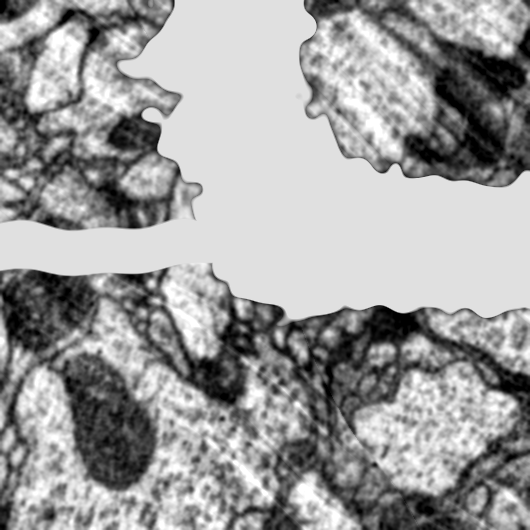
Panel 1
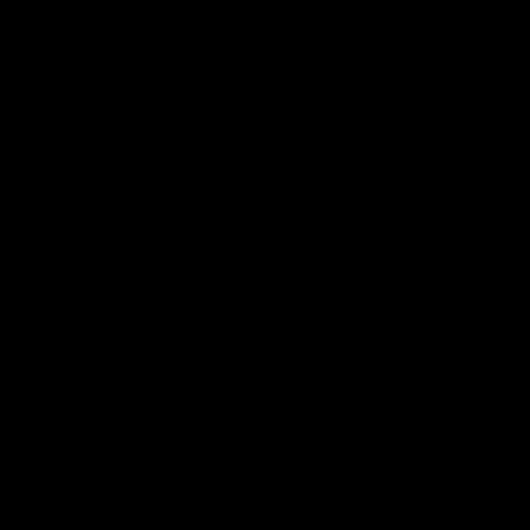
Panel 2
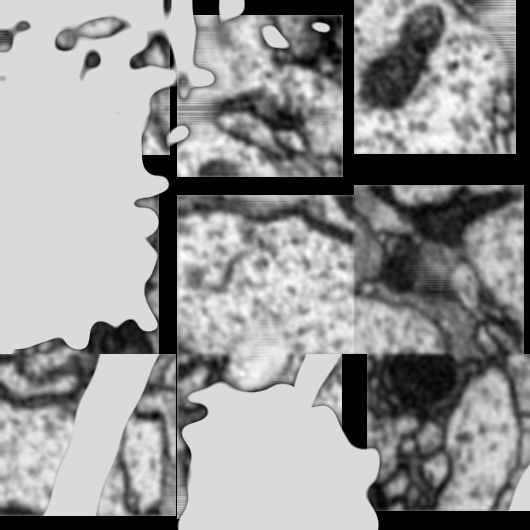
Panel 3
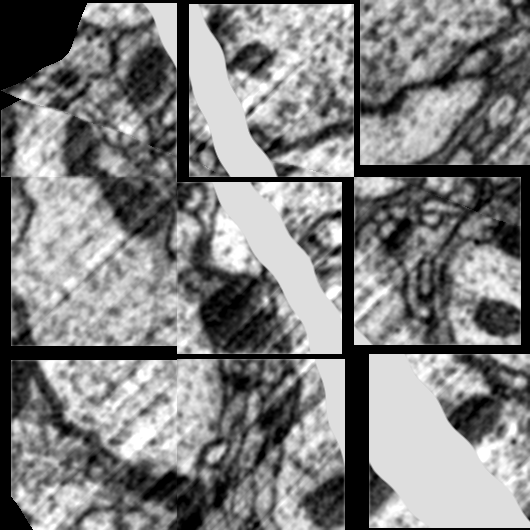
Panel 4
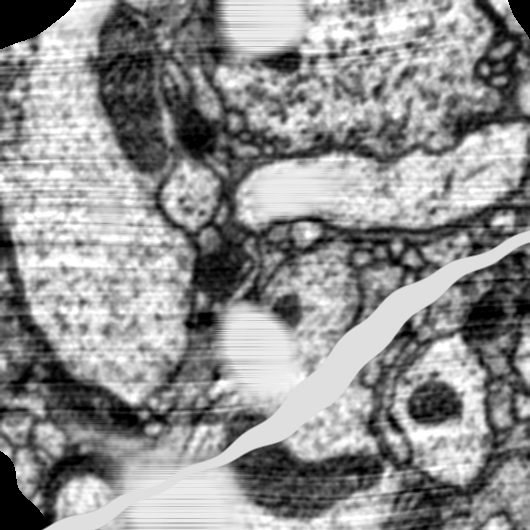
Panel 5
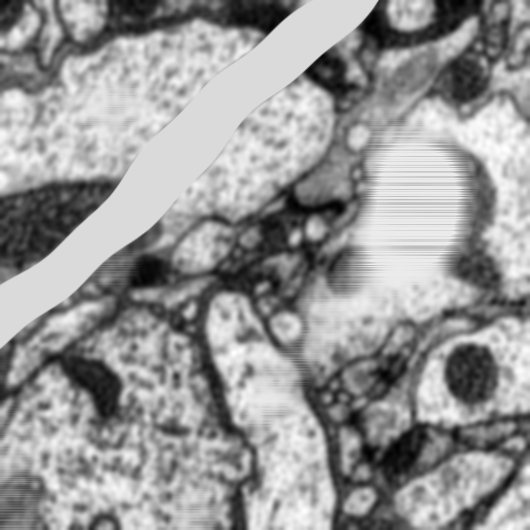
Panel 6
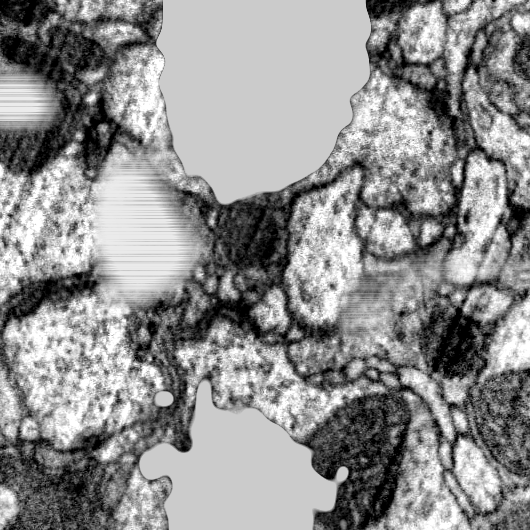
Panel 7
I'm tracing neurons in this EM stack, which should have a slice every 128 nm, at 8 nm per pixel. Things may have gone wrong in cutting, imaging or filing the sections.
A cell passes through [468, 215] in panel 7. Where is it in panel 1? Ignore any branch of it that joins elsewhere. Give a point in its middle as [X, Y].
[54, 82]

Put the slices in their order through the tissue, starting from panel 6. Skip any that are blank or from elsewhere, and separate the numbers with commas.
6, 5, 4, 3, 1, 7

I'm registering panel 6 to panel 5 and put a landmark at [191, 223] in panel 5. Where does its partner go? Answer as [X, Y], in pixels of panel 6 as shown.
[226, 234]

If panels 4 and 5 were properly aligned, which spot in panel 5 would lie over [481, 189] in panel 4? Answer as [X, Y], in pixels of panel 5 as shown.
[501, 286]

